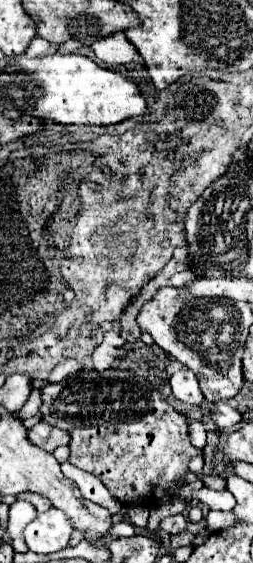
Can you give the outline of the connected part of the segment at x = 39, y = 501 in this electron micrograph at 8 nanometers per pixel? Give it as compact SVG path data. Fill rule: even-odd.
M20 493L20 495L18 495L18 499L30 501L38 511L46 511L46 509L50 507L50 503L48 503L42 495L38 495L38 493Z

